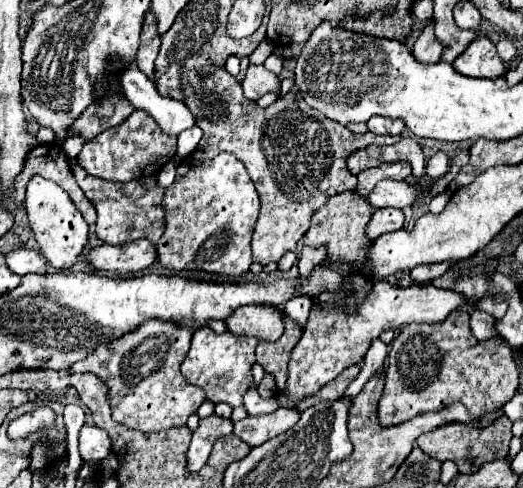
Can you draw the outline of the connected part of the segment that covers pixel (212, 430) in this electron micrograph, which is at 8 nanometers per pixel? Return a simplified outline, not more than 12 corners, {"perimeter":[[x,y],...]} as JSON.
{"perimeter":[[211,414],[199,422],[187,450],[187,470],[205,464],[217,438],[233,432],[233,422]]}

